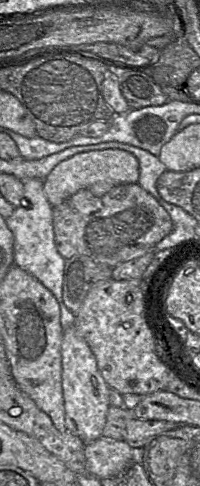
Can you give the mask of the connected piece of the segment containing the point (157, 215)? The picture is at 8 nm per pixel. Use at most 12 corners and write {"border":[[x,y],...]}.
{"border":[[137,183],[52,208],[56,249],[112,268],[173,229]]}

